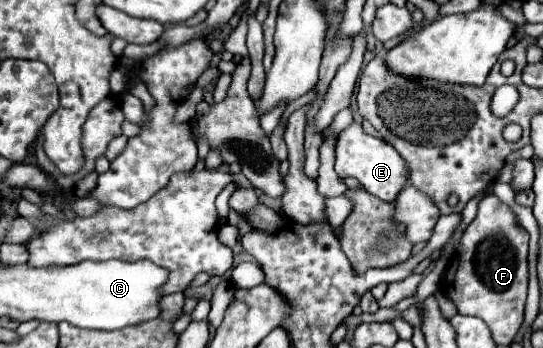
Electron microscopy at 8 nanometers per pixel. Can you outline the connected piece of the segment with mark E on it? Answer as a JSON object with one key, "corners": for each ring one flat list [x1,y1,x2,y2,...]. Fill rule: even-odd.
{"corners":[[354,121,348,125,340,135,336,143,336,173,340,177,354,177,362,183,362,187,372,193,374,197,382,201,394,201,400,189,406,187,406,175,408,167,406,161,398,155,398,151,388,145,386,141,372,137,364,131,362,123]]}

